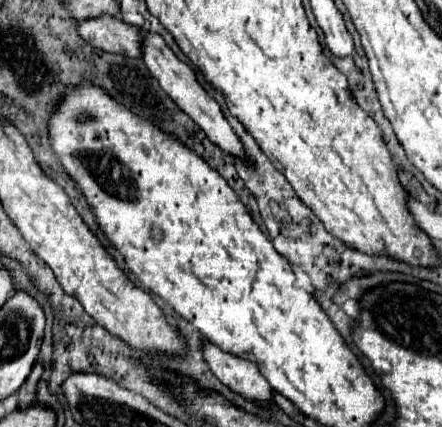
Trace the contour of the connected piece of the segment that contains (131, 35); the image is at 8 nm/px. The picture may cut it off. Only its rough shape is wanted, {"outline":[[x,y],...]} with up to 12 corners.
{"outline":[[120,18],[80,22],[86,42],[142,58],[144,32]]}

